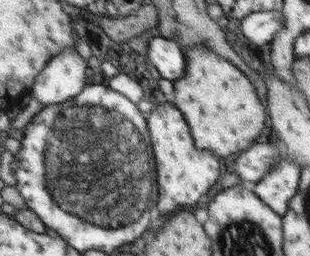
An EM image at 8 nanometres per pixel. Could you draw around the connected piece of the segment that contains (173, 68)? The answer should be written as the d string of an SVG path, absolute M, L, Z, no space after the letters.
M154 36L147 42L148 61L158 71L162 79L173 82L183 76L185 59L181 52L182 46L169 39Z

